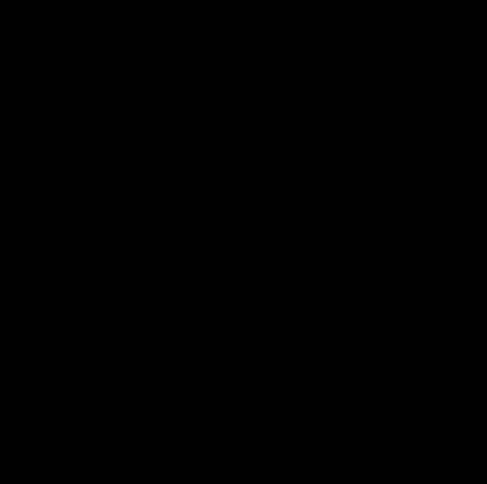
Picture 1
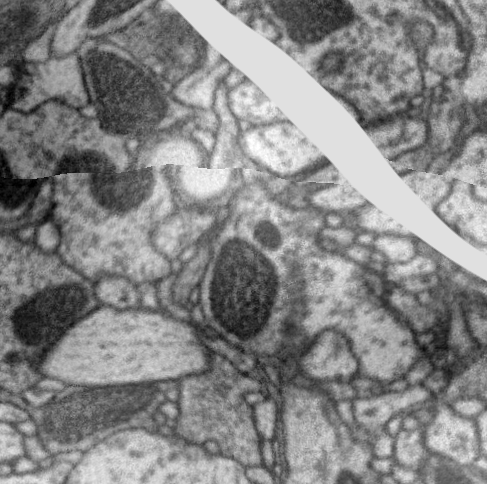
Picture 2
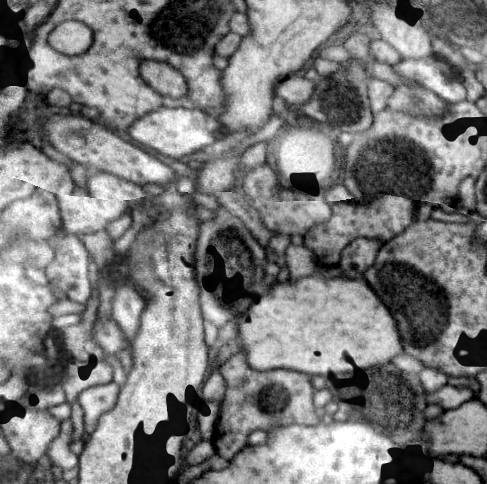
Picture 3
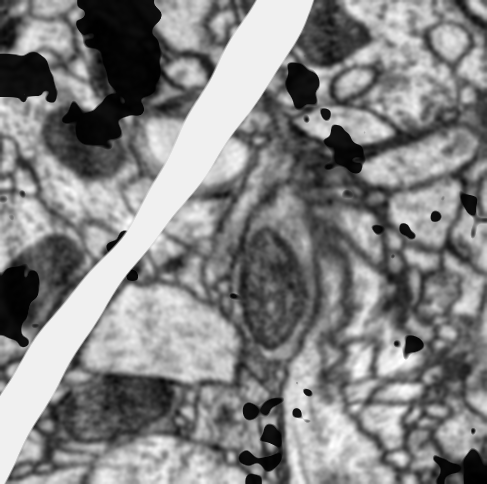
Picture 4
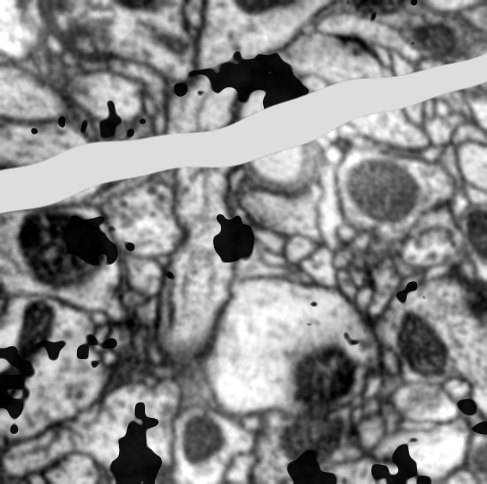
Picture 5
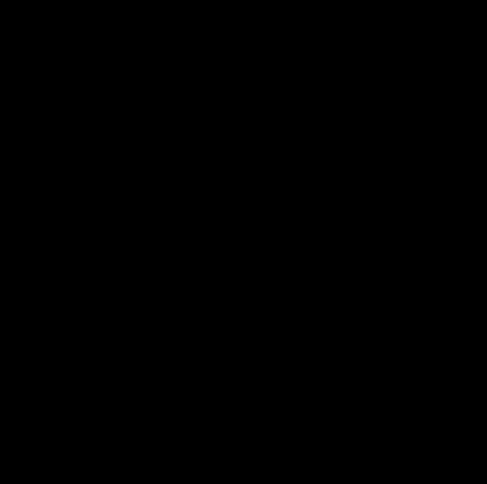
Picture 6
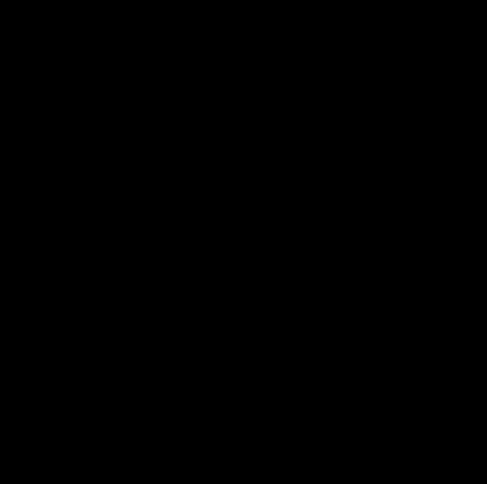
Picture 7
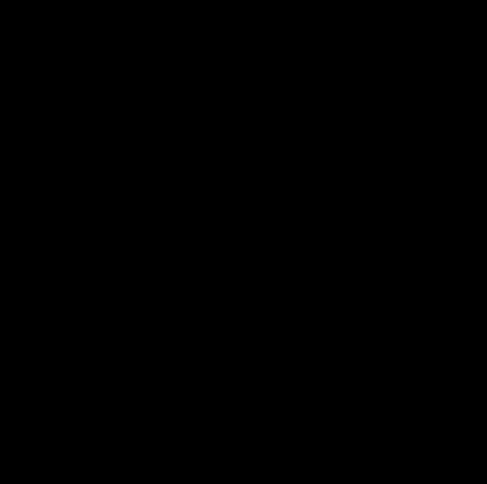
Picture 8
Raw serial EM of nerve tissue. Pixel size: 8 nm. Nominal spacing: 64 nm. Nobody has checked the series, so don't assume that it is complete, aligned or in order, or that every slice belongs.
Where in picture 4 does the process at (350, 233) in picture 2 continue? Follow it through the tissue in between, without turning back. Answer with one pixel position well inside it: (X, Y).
(366, 230)

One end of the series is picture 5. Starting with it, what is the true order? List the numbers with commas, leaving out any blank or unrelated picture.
5, 3, 4, 2

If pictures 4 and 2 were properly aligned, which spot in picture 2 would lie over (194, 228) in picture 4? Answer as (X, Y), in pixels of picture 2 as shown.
(180, 238)

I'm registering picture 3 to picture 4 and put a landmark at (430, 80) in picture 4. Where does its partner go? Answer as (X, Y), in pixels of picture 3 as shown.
(93, 78)

